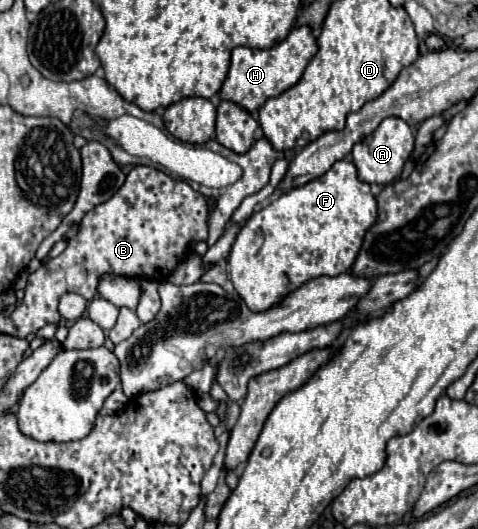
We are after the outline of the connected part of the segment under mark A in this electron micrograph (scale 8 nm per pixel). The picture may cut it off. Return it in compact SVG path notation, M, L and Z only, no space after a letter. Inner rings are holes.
M386 117L378 129L368 135L362 143L356 143L352 149L352 163L358 169L358 179L364 183L378 183L378 185L388 185L396 181L402 173L404 163L414 151L414 135L408 123L404 123L398 117Z

